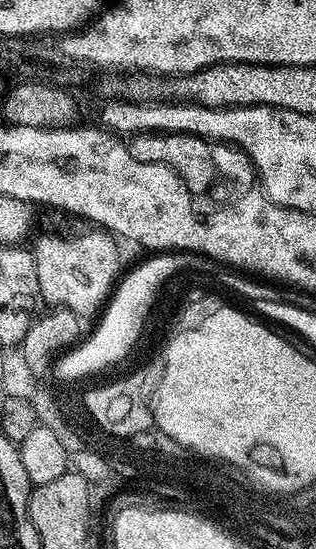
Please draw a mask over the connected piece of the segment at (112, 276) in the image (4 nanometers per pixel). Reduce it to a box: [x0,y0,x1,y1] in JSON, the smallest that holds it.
[33,229,119,317]

